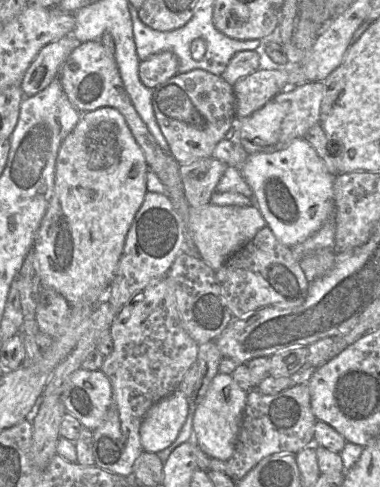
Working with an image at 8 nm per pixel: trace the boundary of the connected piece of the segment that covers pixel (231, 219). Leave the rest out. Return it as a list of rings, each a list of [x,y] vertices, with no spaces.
[[[212,203],[190,207],[188,231],[197,248],[198,256],[217,271],[240,248],[251,241],[257,232],[267,226],[256,204],[249,206],[219,206]]]

